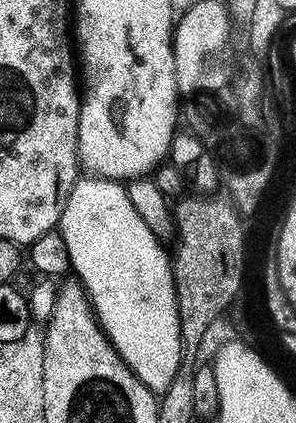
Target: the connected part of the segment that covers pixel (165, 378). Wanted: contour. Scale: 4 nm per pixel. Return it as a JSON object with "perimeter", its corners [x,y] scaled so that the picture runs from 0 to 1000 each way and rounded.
{"perimeter":[[[284,416],[253,430],[247,452],[233,461],[233,470],[213,492],[213,506],[193,534],[196,548],[209,553],[220,570],[220,584],[230,586],[230,612],[236,617],[236,643],[260,657],[267,671],[277,674],[294,693],[294,704],[307,709],[307,728],[321,733],[321,749],[334,759],[334,768],[348,775],[351,792],[375,804],[375,816],[395,832],[402,846],[449,877],[449,887],[463,887],[463,896],[476,896],[476,905],[490,915],[510,917],[514,929],[547,931],[554,917],[574,905],[581,879],[601,868],[611,849],[611,783],[605,780],[601,749],[601,707],[591,704],[591,669],[581,645],[581,610],[547,589],[554,584],[534,560],[524,560],[517,546],[490,532],[476,508],[463,508],[463,496],[439,478],[426,444],[405,430],[361,428],[351,418]]]}

